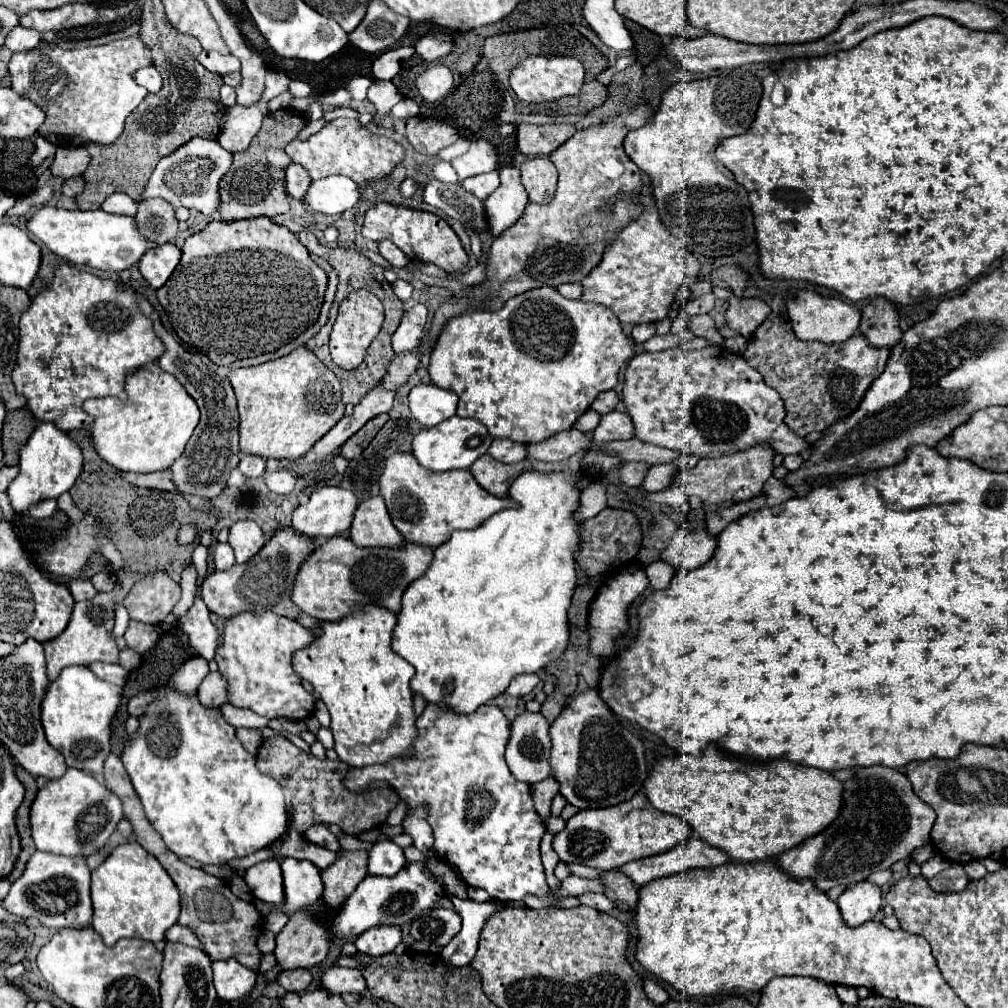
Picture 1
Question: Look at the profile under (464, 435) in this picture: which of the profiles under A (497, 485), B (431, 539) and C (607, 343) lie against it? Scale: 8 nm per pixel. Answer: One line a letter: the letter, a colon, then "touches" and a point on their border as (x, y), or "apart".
A: touches (477, 459)
B: touches (432, 469)
C: touches (479, 421)

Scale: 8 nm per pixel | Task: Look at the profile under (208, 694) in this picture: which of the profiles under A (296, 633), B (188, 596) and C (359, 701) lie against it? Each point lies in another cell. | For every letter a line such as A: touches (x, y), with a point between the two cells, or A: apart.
A: touches (228, 684)
B: apart
C: apart

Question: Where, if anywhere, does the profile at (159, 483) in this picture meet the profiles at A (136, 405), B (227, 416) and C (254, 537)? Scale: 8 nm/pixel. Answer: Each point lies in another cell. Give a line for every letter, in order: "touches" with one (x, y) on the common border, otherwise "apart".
A: touches (145, 472)
B: touches (173, 480)
C: apart

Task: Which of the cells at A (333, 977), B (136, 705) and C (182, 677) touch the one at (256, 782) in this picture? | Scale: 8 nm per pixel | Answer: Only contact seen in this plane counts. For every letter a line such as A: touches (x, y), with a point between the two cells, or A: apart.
A: apart
B: touches (148, 703)
C: touches (178, 689)

